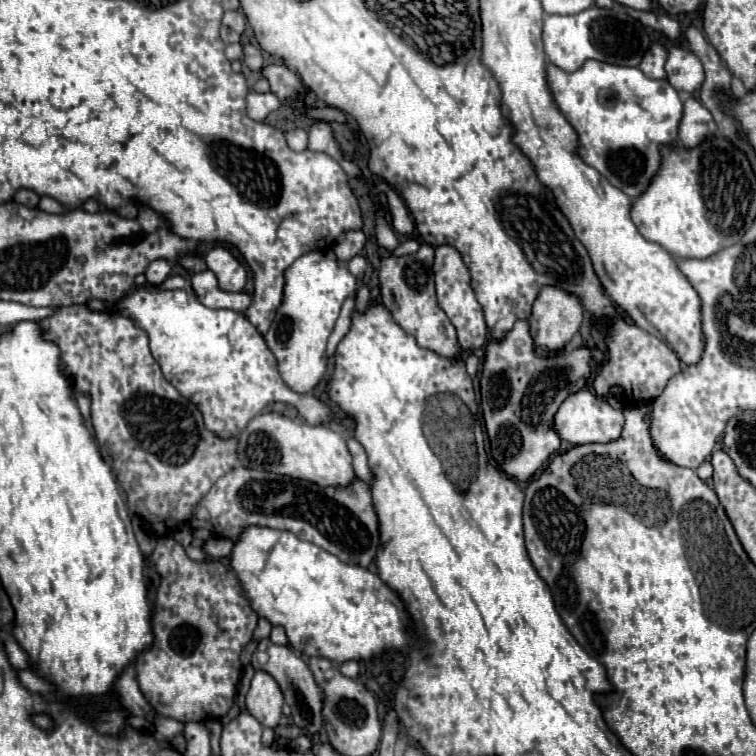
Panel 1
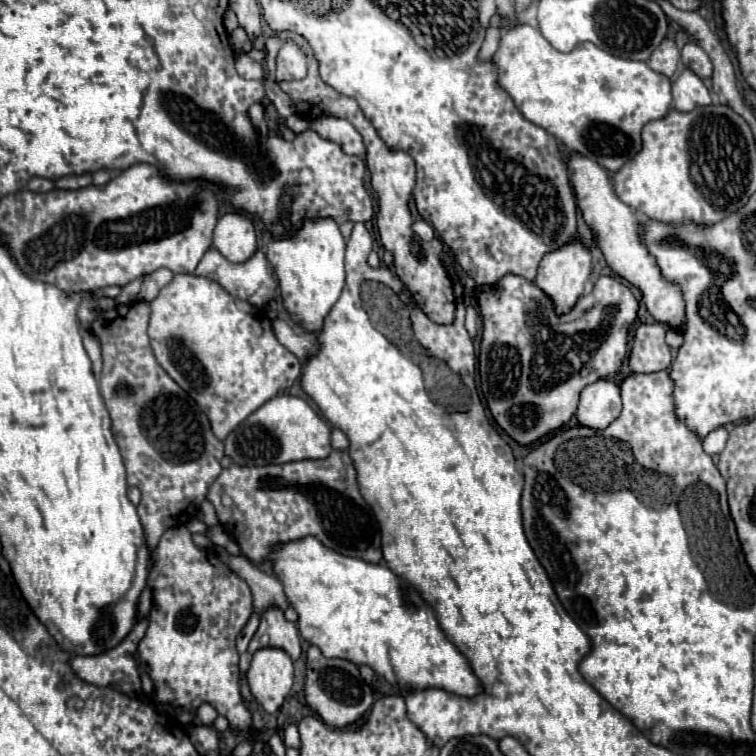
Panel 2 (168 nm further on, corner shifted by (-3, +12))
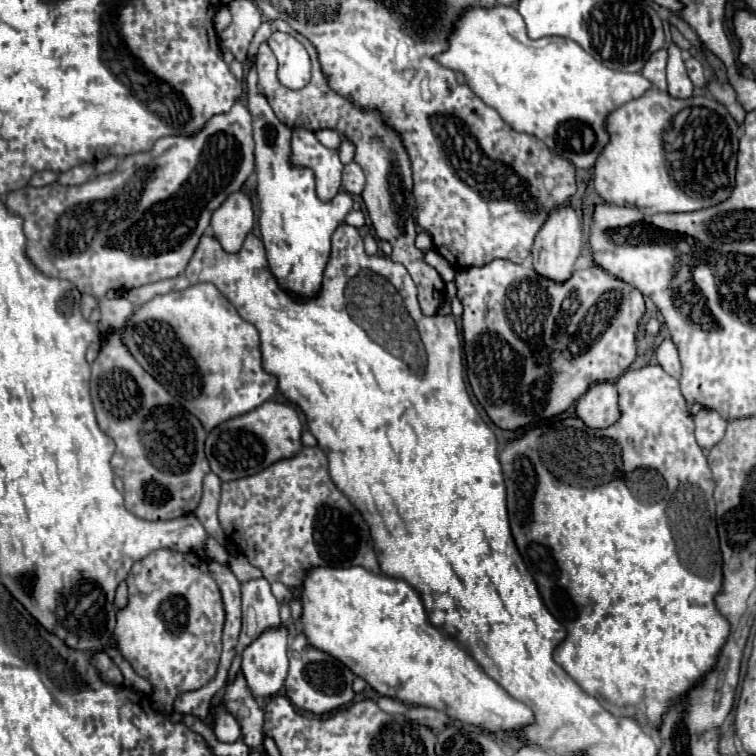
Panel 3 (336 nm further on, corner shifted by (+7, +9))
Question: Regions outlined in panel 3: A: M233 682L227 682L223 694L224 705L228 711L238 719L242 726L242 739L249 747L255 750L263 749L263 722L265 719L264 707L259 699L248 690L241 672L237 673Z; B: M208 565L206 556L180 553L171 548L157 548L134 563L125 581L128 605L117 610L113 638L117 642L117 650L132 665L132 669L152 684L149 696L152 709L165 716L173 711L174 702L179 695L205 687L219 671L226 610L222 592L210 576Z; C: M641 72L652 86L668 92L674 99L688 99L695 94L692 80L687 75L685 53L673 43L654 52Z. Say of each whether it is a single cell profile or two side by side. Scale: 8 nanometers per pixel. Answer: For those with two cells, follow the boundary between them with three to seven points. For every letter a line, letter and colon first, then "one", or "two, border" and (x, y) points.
A: one
B: one
C: two, border (667, 47), (666, 69), (667, 91)

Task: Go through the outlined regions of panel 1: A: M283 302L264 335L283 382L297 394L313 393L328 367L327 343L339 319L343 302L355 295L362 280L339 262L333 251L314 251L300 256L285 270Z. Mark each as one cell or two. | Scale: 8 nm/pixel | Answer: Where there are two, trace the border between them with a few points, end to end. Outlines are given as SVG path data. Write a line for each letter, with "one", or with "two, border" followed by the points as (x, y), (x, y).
A: one

